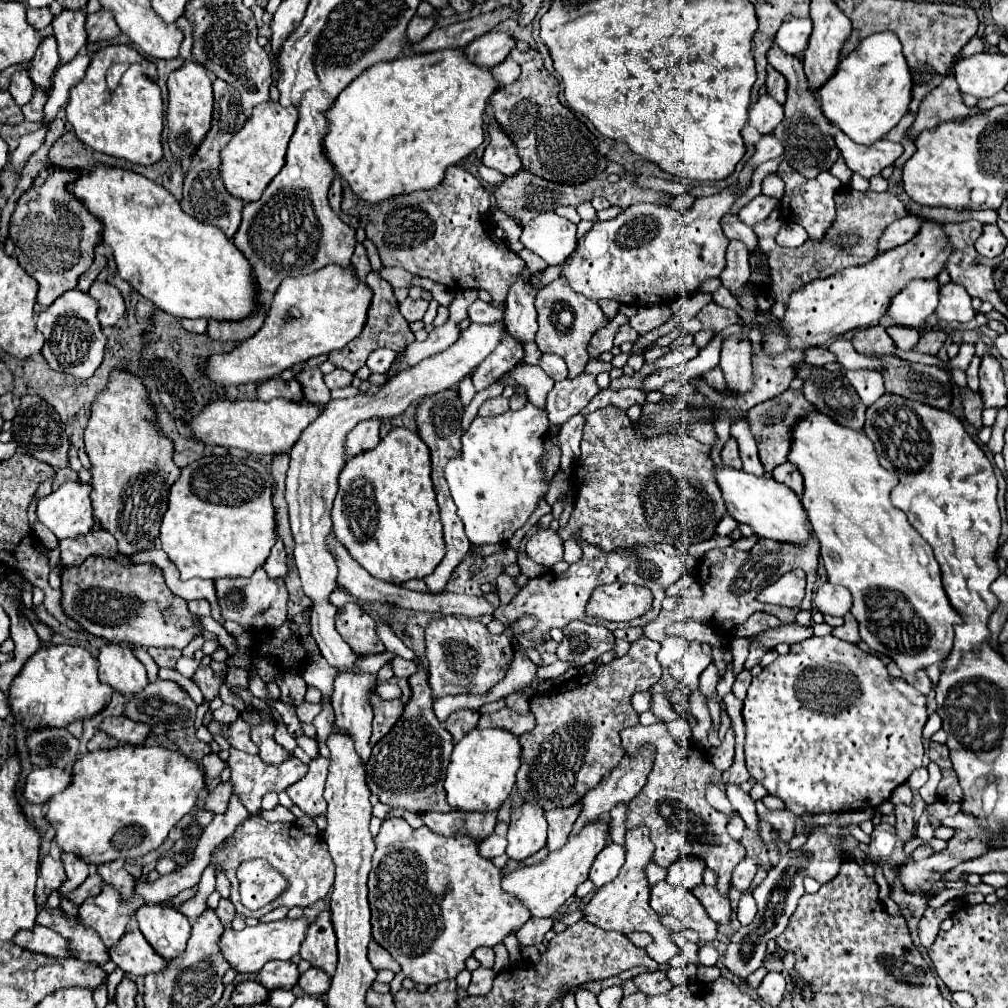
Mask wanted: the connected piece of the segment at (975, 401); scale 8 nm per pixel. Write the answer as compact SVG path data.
M962 391L962 397L964 397L964 415L966 419L976 427L980 429L982 427L982 411L984 411L984 403L982 403L982 397L980 393L974 393L974 391Z

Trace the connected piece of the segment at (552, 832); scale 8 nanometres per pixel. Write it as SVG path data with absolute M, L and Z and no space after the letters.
M580 803L572 805L572 809L554 809L552 813L546 813L548 821L548 851L556 851L568 841L568 835L572 831L572 825L580 813Z

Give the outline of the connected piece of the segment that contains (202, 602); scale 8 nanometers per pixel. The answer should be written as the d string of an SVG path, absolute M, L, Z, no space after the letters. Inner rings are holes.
M198 599L198 601L188 601L188 609L194 613L194 615L200 615L200 617L204 617L204 615L210 615L212 613L212 605L210 605L210 601L206 601L206 599Z

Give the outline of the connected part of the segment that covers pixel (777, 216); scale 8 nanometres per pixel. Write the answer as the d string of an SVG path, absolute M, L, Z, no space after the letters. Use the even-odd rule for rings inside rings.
M842 187L836 193L836 221L824 233L824 239L806 241L796 249L784 249L784 247L778 247L775 241L783 218L780 211L773 211L764 223L756 225L754 233L758 235L758 245L764 249L764 253L768 253L768 263L772 269L770 279L772 279L774 299L780 301L782 305L788 305L790 295L802 289L804 285L808 285L810 281L816 281L824 275L832 275L846 267L858 267L858 265L870 263L880 253L878 241L884 229L904 215L906 215L906 207L896 195L872 193L872 191L862 193L850 187Z

